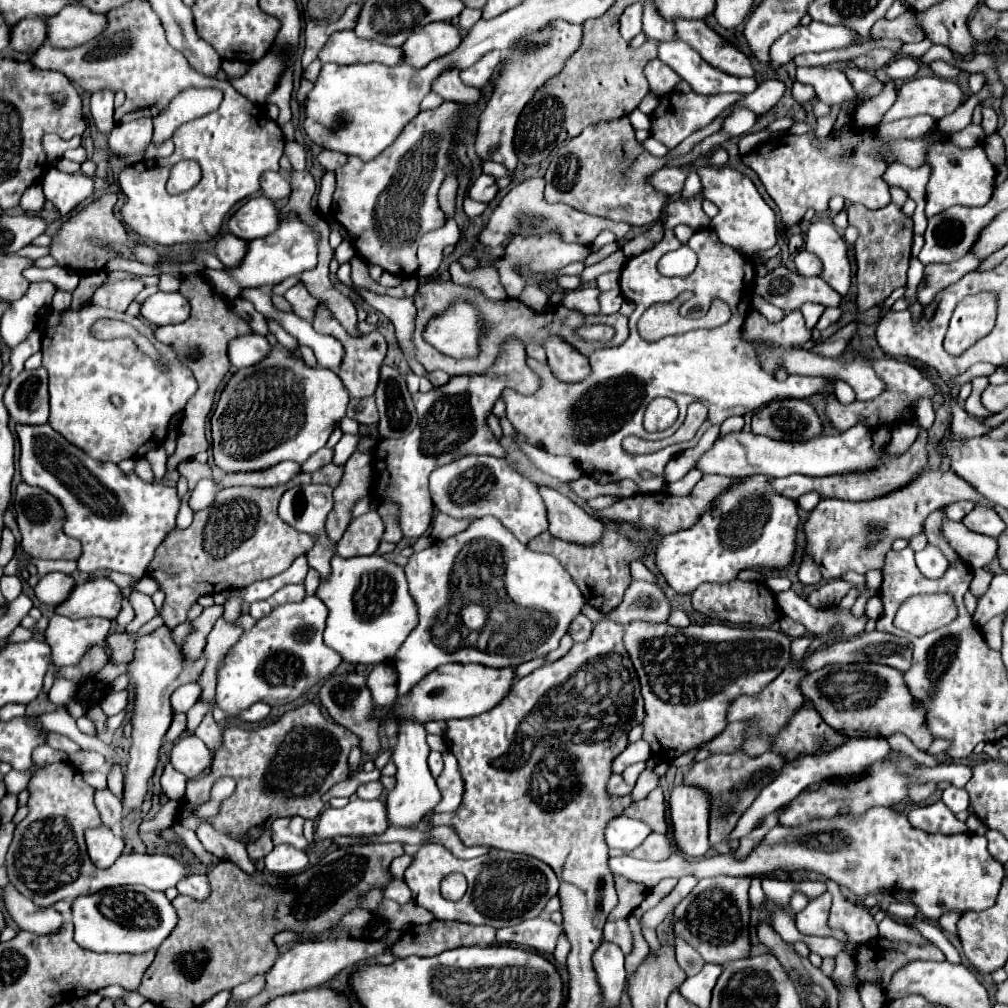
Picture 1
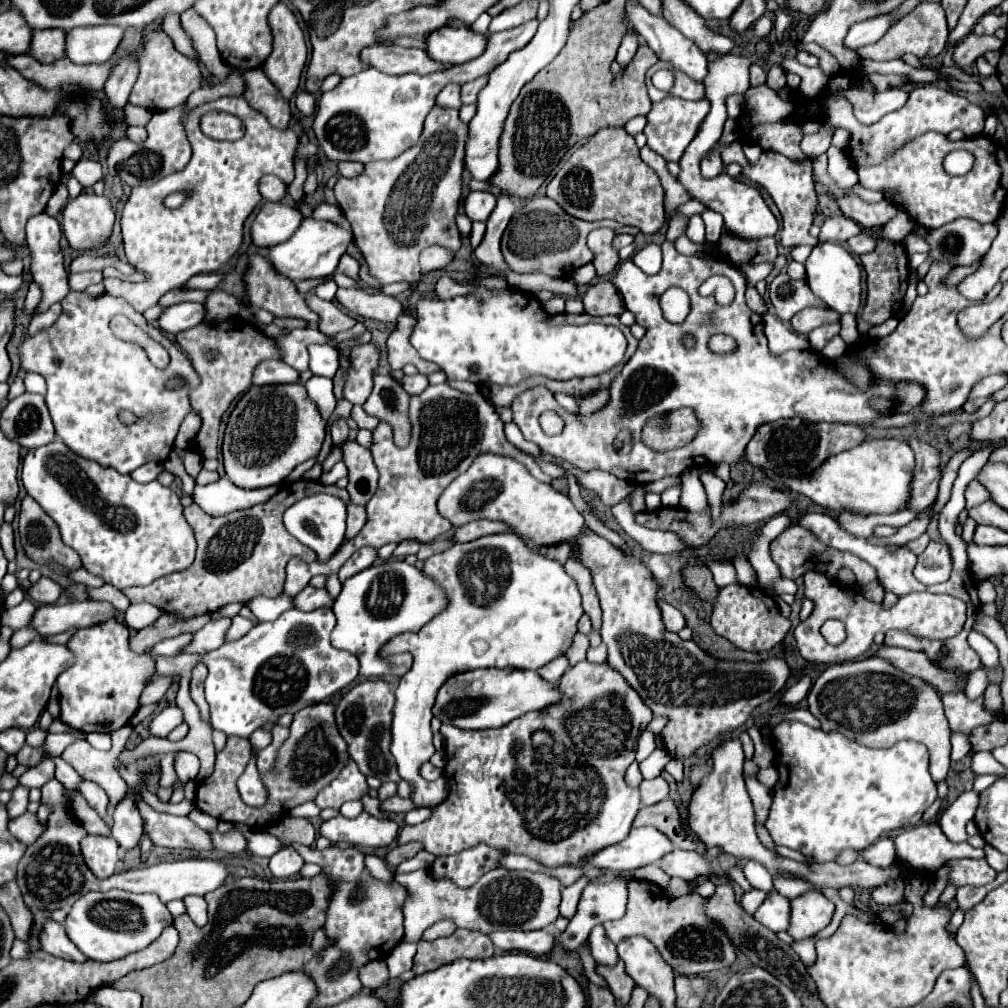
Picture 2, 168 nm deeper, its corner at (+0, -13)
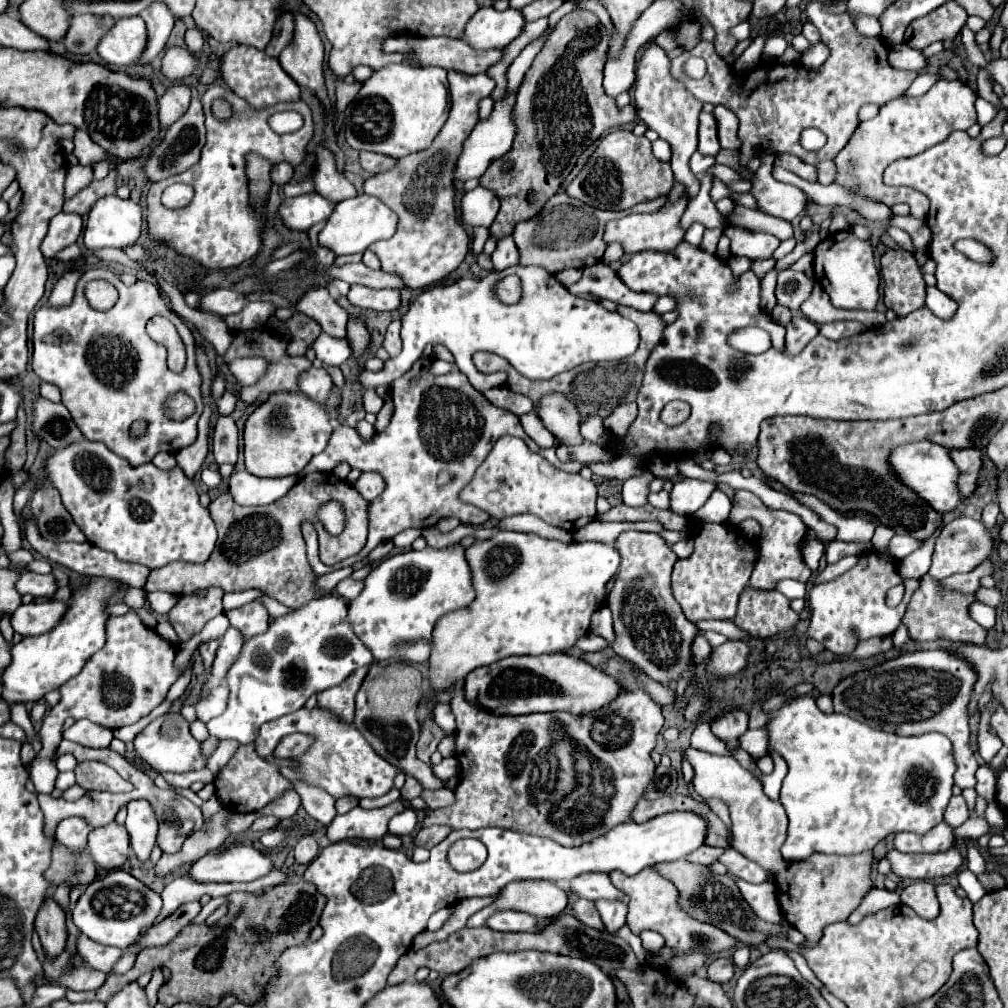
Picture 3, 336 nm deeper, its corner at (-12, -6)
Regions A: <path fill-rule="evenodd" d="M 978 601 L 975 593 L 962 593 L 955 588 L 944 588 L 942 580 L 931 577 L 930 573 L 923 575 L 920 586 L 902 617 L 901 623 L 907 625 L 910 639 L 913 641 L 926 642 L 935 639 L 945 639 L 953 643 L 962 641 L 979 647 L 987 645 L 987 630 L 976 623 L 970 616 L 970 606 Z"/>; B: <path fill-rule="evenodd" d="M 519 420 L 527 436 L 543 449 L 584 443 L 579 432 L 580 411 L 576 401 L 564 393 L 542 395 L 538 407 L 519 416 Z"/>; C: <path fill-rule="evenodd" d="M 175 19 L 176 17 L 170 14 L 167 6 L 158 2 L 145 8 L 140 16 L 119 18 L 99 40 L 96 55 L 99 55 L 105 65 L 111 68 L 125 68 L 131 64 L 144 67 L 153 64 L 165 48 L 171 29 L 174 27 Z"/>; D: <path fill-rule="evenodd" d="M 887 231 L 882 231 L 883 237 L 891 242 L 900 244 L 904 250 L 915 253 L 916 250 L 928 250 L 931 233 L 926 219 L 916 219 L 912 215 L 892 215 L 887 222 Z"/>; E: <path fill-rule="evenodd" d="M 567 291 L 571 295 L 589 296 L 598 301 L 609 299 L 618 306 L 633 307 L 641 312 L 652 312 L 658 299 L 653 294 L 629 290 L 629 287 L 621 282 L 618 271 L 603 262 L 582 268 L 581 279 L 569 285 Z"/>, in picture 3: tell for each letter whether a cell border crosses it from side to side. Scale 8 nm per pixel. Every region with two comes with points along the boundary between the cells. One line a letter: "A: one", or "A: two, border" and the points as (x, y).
A: one
B: two, border (535, 410), (538, 419), (554, 436), (557, 444)
C: two, border (140, 15), (145, 23), (145, 44), (133, 64)
D: two, border (887, 226), (901, 228), (910, 237), (912, 245), (916, 249)
E: one

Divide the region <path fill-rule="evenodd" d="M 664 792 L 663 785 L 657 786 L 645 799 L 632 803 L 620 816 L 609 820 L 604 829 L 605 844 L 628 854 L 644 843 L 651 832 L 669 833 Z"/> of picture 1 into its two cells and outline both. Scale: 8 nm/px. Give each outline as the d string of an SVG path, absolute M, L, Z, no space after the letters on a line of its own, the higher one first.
M663 785L657 786L645 799L626 807L621 815L633 818L633 820L644 821L646 825L649 825L652 832L669 833L670 827L666 820L664 792Z
M620 815L608 821L604 829L604 841L610 849L620 849L628 854L644 843L651 832L644 821Z

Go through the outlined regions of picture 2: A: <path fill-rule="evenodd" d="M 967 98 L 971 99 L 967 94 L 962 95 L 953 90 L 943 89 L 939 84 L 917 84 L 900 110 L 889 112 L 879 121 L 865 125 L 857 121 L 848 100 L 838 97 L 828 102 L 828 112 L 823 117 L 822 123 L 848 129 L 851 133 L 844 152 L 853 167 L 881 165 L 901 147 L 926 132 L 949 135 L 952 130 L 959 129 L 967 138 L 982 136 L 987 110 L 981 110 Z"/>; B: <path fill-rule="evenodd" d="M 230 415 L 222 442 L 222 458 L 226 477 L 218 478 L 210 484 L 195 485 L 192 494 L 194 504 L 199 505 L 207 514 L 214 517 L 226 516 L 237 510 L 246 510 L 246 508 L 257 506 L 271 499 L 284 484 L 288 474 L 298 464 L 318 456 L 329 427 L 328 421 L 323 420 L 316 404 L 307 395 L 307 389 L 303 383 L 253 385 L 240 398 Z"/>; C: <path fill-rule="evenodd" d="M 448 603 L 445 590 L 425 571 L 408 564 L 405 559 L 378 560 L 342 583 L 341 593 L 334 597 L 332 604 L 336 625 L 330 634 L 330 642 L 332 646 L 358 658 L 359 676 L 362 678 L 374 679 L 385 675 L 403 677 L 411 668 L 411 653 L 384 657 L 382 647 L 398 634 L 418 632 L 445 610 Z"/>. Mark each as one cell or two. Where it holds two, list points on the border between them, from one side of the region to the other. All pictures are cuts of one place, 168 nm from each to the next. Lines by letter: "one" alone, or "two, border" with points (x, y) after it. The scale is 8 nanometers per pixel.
A: one
B: two, border (225, 477), (228, 477), (239, 487), (249, 489), (276, 484), (280, 486)
C: one

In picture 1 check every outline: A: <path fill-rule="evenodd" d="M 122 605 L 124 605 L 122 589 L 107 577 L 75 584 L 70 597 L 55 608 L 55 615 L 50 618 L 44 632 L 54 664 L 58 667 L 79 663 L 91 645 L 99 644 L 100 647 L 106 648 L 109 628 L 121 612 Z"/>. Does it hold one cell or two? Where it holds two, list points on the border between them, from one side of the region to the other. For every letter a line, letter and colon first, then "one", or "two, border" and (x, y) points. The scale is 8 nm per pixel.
A: two, border (55, 614), (58, 613), (71, 618), (100, 616), (111, 621)

